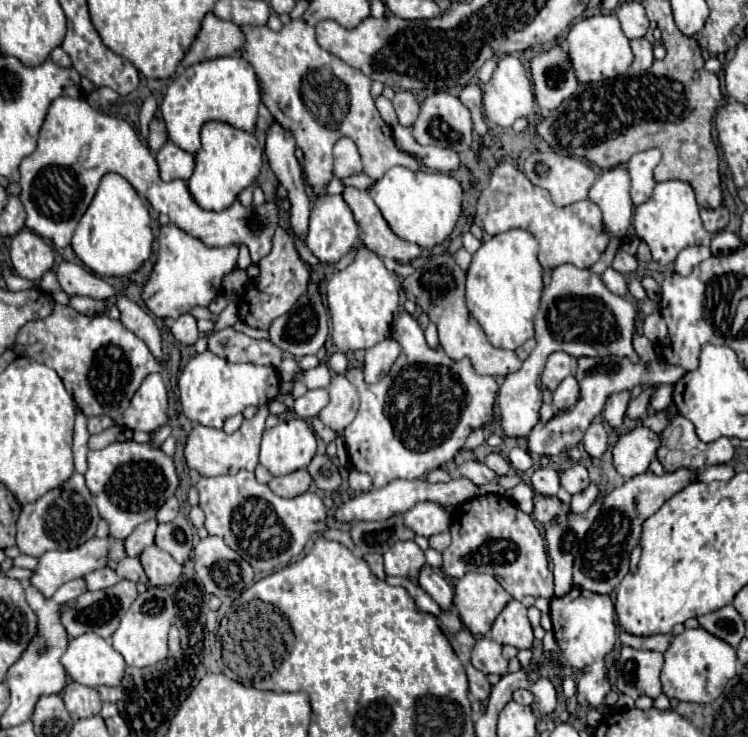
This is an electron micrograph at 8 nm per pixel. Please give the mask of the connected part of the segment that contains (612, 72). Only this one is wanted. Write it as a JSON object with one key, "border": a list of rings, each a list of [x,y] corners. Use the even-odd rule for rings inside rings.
{"border":[[[614,14],[590,16],[590,18],[584,18],[584,20],[576,22],[570,28],[566,42],[568,42],[570,60],[572,60],[574,70],[576,70],[576,78],[582,84],[620,76],[630,68],[630,64],[634,60],[630,40],[624,36],[624,32],[620,28],[620,22]]]}

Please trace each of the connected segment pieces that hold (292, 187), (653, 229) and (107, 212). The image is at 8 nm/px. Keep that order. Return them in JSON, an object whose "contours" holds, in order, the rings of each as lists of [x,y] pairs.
{"contours":[[[[272,122],[270,128],[266,130],[266,148],[264,154],[268,156],[270,168],[274,172],[274,176],[278,178],[278,182],[286,188],[288,192],[288,202],[290,202],[290,224],[292,224],[292,234],[296,234],[302,242],[306,242],[306,226],[308,226],[308,218],[310,218],[310,198],[306,196],[306,182],[302,178],[302,168],[296,160],[296,140],[290,134],[290,130],[282,128],[278,122]]],[[[668,180],[656,184],[652,198],[634,208],[634,230],[636,236],[650,246],[652,260],[662,266],[672,264],[680,250],[688,246],[708,246],[712,238],[704,230],[702,220],[698,216],[698,204],[692,186],[682,180]]],[[[104,174],[94,200],[74,230],[72,250],[76,256],[98,276],[128,276],[150,256],[152,240],[154,234],[148,208],[132,184],[120,174]]]]}

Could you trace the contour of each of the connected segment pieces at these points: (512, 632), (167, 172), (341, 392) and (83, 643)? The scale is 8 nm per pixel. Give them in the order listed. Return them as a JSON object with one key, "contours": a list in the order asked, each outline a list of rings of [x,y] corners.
{"contours":[[[[518,600],[508,602],[508,606],[496,618],[490,630],[490,638],[494,638],[500,644],[510,644],[518,650],[532,648],[532,642],[534,642],[532,626],[528,622],[526,608],[522,606],[522,602]]],[[[170,140],[166,142],[166,146],[162,146],[162,150],[156,154],[156,158],[158,158],[158,166],[160,166],[160,176],[164,182],[178,180],[178,178],[188,180],[194,170],[194,156],[190,152],[178,148]]],[[[338,374],[332,378],[328,386],[328,394],[330,394],[330,402],[318,414],[318,418],[334,432],[342,432],[356,416],[356,406],[358,406],[356,388],[346,376]]],[[[94,632],[70,640],[62,666],[74,682],[90,688],[120,686],[126,670],[122,654]]]]}

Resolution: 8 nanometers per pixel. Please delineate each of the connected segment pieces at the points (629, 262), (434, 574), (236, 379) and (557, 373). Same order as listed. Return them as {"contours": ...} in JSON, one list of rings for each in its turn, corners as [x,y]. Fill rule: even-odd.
{"contours":[[[[620,248],[620,250],[616,252],[616,258],[614,258],[614,262],[612,262],[612,268],[618,270],[620,274],[630,274],[630,272],[636,272],[638,260],[636,260],[636,256],[632,256],[632,254],[628,254],[624,248]]],[[[424,564],[418,574],[418,584],[426,594],[432,596],[432,600],[440,608],[444,608],[444,610],[452,608],[454,592],[452,592],[452,586],[448,584],[448,578],[440,570],[434,570],[430,564]]],[[[206,350],[204,354],[196,354],[186,364],[184,372],[178,378],[178,386],[180,386],[180,404],[186,418],[202,426],[222,428],[224,420],[244,412],[244,408],[260,406],[274,400],[280,392],[280,376],[272,366],[232,364]]],[[[554,352],[550,354],[546,368],[542,372],[542,384],[544,388],[548,388],[550,392],[554,392],[558,388],[558,384],[570,376],[570,356],[566,352]]]]}

